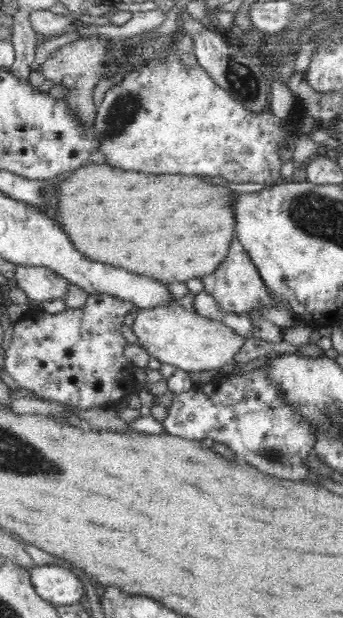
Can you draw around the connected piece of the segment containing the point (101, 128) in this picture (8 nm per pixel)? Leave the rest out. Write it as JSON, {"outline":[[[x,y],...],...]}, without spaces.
{"outline":[[[190,50],[190,52],[180,52],[180,54],[174,54],[174,56],[170,56],[168,58],[168,62],[166,64],[154,64],[154,66],[148,66],[148,68],[142,68],[142,70],[136,70],[136,72],[130,72],[128,76],[122,80],[119,84],[116,84],[114,87],[109,89],[107,93],[105,94],[105,98],[102,101],[101,105],[97,108],[97,113],[95,116],[95,121],[93,122],[93,142],[95,142],[95,150],[100,152],[102,156],[104,156],[104,162],[108,166],[112,166],[117,169],[122,170],[130,170],[134,172],[143,172],[148,174],[164,174],[164,173],[182,173],[182,174],[200,174],[200,176],[220,176],[220,178],[224,178],[225,181],[230,181],[234,183],[244,183],[244,182],[258,182],[258,183],[264,183],[266,186],[275,185],[276,183],[280,182],[280,174],[282,174],[282,158],[280,158],[279,152],[279,146],[280,142],[282,142],[282,138],[287,138],[287,136],[282,136],[282,128],[279,126],[280,120],[270,111],[270,109],[267,112],[264,112],[264,114],[252,114],[251,112],[248,112],[242,104],[239,102],[236,102],[233,98],[230,98],[224,90],[221,88],[218,88],[216,84],[214,84],[214,81],[210,78],[210,75],[203,69],[203,66],[200,66],[200,63],[198,62],[196,51]]]}

